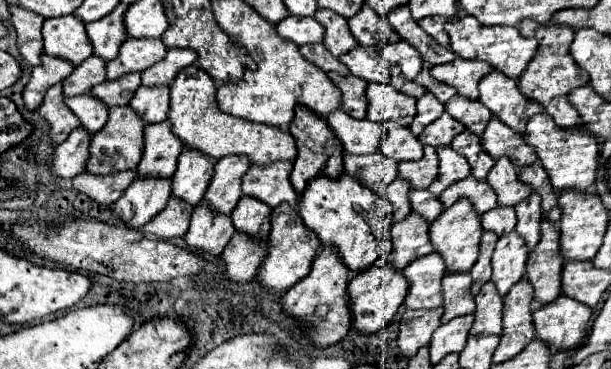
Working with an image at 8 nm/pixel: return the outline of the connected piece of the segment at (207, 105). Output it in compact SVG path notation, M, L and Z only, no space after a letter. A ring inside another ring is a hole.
M195 64L183 68L171 84L169 122L173 124L173 134L177 134L187 148L201 150L215 160L229 154L245 154L253 164L267 166L277 160L295 160L297 156L295 140L289 132L221 112L215 102L215 84L211 76Z

